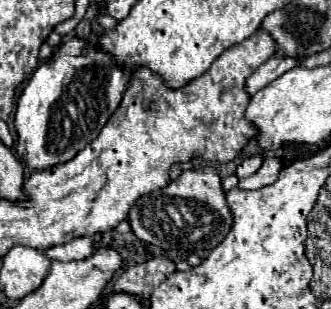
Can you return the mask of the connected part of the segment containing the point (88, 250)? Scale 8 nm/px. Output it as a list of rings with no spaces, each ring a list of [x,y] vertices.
[[[80,236],[74,238],[66,244],[54,246],[48,250],[48,258],[50,260],[62,260],[62,262],[70,262],[70,260],[84,260],[94,252],[94,244],[90,236]]]

